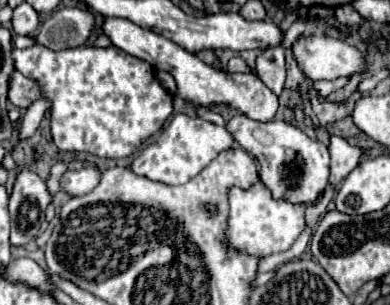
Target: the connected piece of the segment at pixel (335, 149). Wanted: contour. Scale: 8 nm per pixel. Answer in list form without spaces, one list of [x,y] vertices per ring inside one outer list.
[[[332,135],[330,139],[330,155],[332,155],[330,185],[338,185],[360,163],[360,157],[364,153],[366,153],[364,147],[350,145],[346,139]]]

